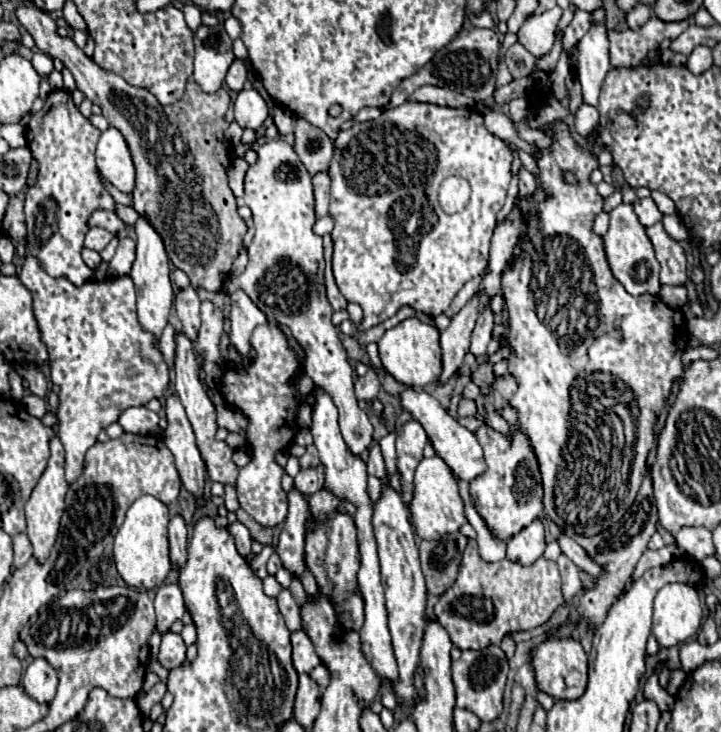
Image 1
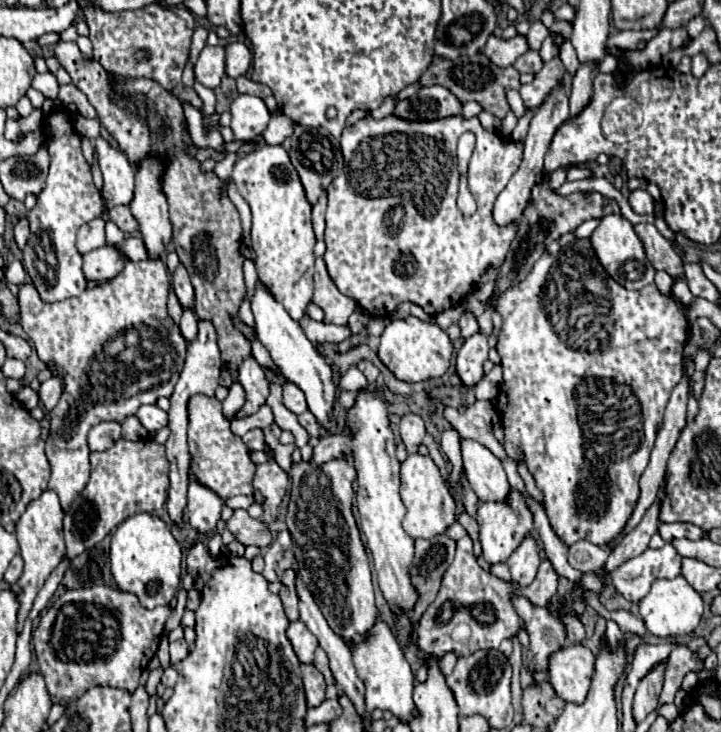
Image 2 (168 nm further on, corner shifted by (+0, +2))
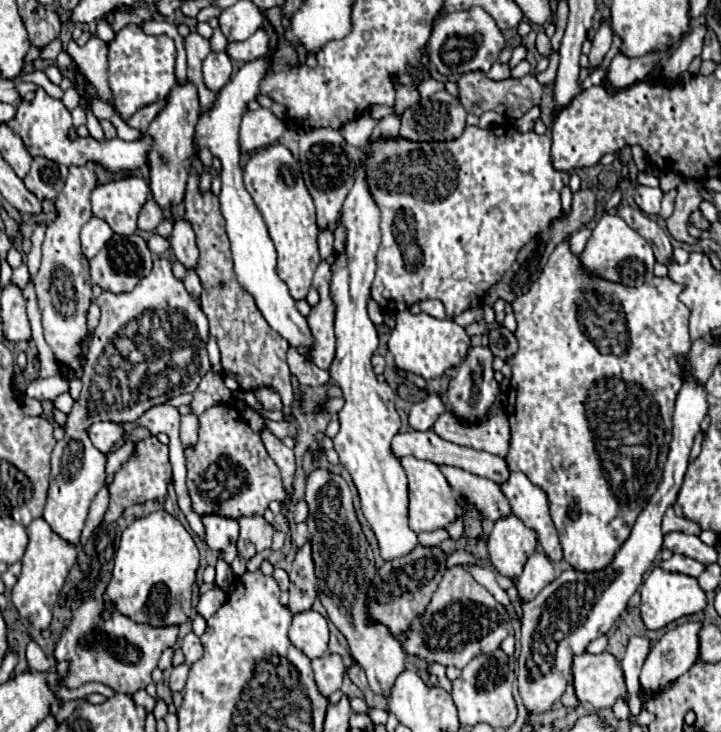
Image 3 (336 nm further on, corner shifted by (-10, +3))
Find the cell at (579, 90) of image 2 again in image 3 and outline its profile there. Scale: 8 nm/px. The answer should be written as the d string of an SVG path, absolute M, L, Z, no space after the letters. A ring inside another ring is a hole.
M604 22L604 24L600 26L600 30L594 34L594 38L592 38L592 50L590 50L590 54L588 54L588 60L590 60L588 72L594 72L596 68L600 68L600 64L602 64L602 60L604 60L608 48L610 48L612 34L614 34L614 32L612 32L612 28L610 28L606 22Z

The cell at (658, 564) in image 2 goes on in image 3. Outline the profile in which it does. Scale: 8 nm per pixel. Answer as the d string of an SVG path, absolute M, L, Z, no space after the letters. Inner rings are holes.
M672 554L670 560L660 560L658 568L666 570L666 572L678 572L678 574L686 574L686 576L694 576L698 578L704 570L704 564L684 556L684 554Z

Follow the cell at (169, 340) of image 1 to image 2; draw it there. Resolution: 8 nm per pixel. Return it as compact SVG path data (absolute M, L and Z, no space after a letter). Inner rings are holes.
M170 285L170 291L168 291L168 311L170 311L170 317L178 323L180 321L180 315L182 315L182 305L178 303L178 297L174 295L172 285Z

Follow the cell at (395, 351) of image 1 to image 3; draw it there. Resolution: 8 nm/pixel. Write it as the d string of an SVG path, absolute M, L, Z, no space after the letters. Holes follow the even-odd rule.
M404 310L396 316L396 326L388 340L388 350L394 356L394 362L400 370L418 374L426 380L442 376L446 370L456 368L470 348L470 336L462 326L452 322L450 318L438 320L428 314L412 314L410 310Z

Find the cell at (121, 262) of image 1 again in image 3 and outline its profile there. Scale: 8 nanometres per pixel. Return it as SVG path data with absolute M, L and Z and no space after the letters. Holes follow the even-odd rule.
M154 232L154 234L150 236L150 240L148 240L148 248L150 248L152 254L160 256L160 254L164 254L164 252L170 248L170 244L168 244L162 236L158 236L158 234Z

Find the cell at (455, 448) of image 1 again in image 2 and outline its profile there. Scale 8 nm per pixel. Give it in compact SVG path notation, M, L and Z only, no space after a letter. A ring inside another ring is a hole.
M462 439L462 459L464 471L470 487L480 497L480 501L510 499L510 483L502 461L484 445L472 439Z

